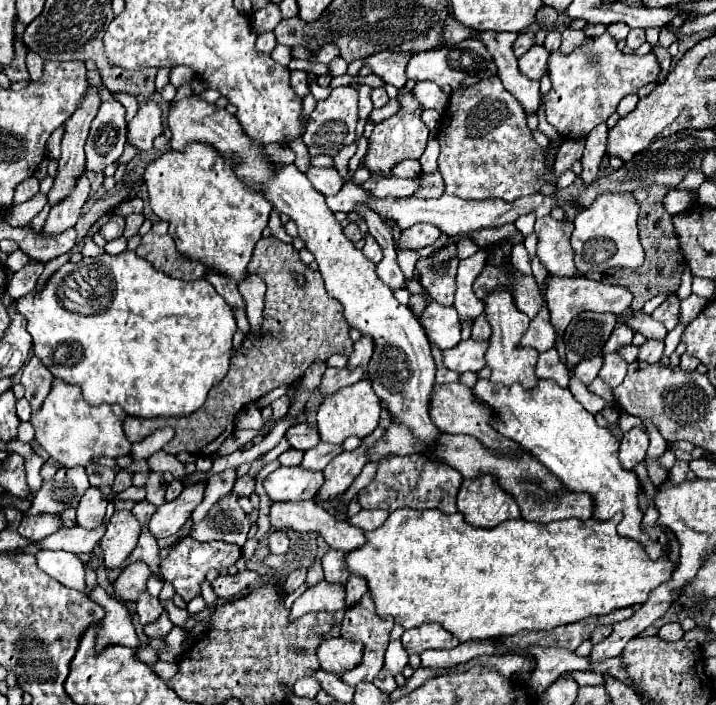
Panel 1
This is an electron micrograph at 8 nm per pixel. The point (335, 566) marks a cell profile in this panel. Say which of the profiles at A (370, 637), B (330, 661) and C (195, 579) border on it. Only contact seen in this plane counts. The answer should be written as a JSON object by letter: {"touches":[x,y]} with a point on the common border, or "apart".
{"A":"apart","B":"apart","C":"apart"}

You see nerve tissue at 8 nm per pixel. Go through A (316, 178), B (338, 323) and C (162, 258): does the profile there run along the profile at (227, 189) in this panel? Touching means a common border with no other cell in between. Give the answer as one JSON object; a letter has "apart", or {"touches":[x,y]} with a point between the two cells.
{"A":"apart","B":{"touches":[252,255]},"C":{"touches":[177,248]}}

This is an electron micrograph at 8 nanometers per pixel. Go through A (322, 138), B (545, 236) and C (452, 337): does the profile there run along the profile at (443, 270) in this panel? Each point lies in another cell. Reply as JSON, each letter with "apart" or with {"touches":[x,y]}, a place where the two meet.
{"A":"apart","B":"apart","C":{"touches":[442,305]}}

